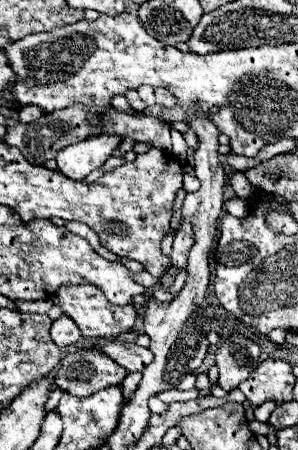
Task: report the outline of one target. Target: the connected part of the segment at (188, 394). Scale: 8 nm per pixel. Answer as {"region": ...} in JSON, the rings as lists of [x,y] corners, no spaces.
{"region":[[[168,389],[164,393],[158,395],[164,403],[176,403],[176,401],[186,401],[186,399],[194,399],[194,397],[200,397],[200,393],[194,389],[188,389],[188,391],[178,391],[178,389]]]}

